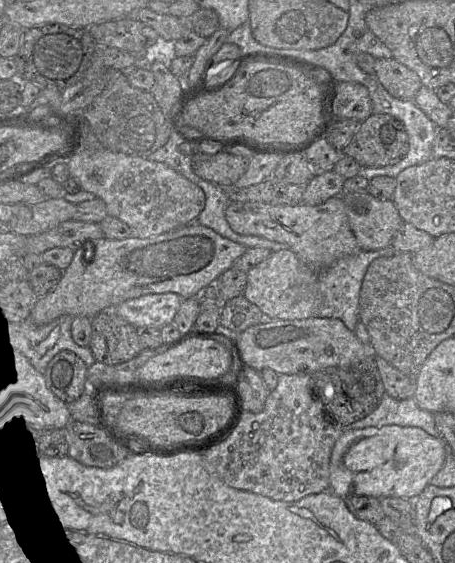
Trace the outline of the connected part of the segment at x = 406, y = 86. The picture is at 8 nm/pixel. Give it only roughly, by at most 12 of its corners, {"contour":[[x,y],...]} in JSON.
{"contour":[[394,58],[375,61],[390,95],[413,100],[419,76]]}

